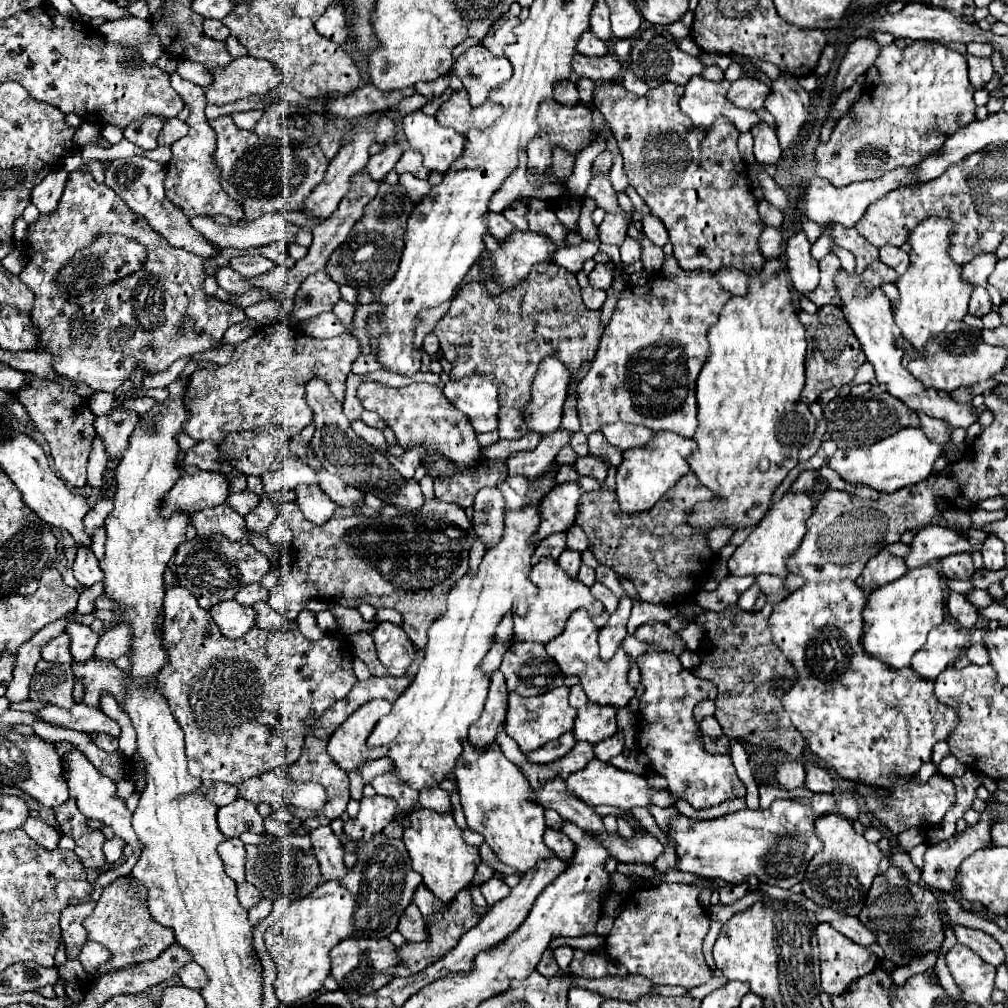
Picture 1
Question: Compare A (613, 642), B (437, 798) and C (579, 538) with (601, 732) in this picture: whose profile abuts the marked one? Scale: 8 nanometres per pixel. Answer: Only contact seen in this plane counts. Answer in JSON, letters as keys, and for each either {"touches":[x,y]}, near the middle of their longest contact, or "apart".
{"A":"apart","B":"apart","C":"apart"}

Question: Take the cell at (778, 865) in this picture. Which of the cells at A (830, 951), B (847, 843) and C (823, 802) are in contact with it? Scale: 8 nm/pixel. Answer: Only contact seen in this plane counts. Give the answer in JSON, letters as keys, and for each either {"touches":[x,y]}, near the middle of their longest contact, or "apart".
{"A":"apart","B":{"touches":[817,852]},"C":{"touches":[811,808]}}

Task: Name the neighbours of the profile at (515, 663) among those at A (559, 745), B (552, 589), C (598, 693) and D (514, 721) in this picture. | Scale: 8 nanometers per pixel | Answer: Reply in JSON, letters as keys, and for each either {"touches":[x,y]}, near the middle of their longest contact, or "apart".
{"A":"apart","B":{"touches":[529,642]},"C":{"touches":[555,661]},"D":{"touches":[536,695]}}

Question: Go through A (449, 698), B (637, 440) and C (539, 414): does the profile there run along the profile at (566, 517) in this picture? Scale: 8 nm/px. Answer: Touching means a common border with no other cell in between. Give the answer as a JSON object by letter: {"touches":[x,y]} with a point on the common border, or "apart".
{"A":{"touches":[539,522]},"B":"apart","C":"apart"}

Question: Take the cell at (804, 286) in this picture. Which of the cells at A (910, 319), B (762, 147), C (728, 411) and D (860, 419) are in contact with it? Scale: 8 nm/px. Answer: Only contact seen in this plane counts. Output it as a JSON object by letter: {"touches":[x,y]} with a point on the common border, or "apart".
{"A":"apart","B":"apart","C":{"touches":[787,271]},"D":"apart"}

